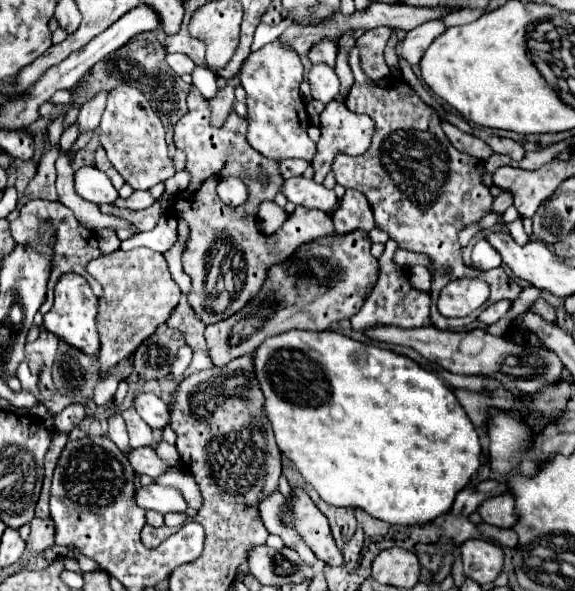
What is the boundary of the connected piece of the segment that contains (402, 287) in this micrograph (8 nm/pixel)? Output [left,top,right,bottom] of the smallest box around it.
[350,240,432,331]

